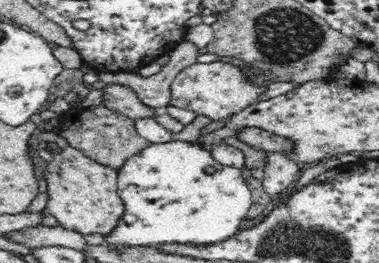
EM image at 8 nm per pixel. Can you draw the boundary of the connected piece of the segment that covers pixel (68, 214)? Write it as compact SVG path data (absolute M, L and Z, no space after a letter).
M53 132L32 135L29 140L34 147L46 150L56 149L65 156L66 161L60 163L60 172L46 176L48 183L48 203L46 209L57 218L62 228L78 232L80 235L114 235L114 231L122 224L126 206L118 193L118 170L102 165L75 147L63 137Z

